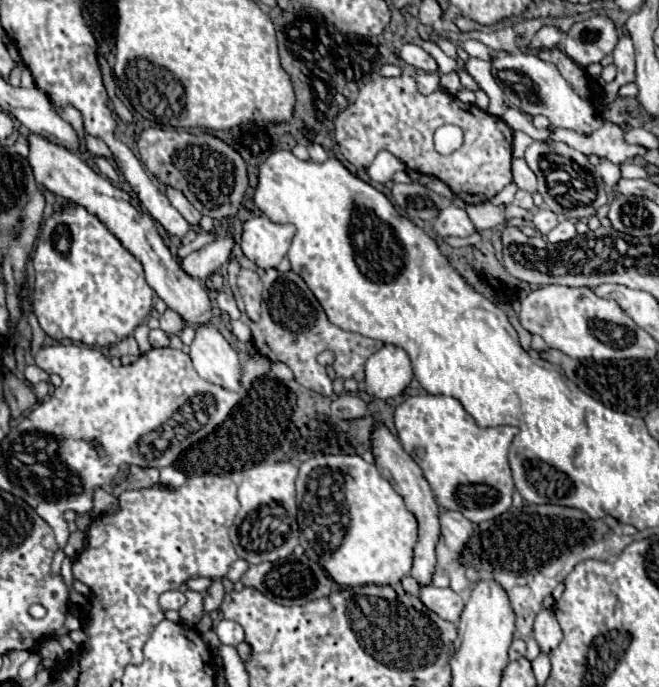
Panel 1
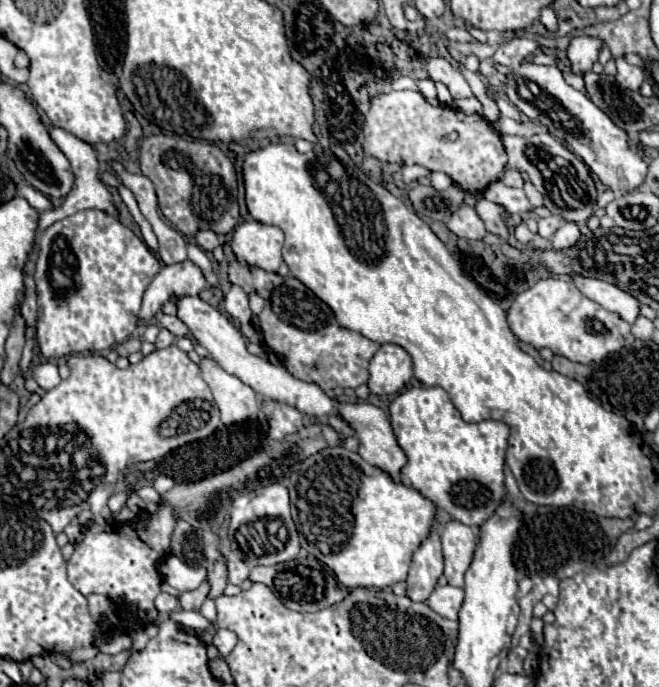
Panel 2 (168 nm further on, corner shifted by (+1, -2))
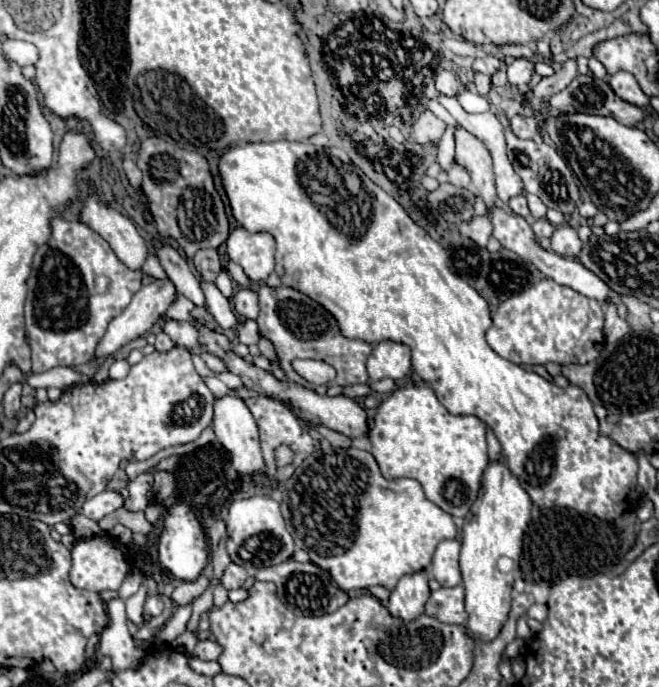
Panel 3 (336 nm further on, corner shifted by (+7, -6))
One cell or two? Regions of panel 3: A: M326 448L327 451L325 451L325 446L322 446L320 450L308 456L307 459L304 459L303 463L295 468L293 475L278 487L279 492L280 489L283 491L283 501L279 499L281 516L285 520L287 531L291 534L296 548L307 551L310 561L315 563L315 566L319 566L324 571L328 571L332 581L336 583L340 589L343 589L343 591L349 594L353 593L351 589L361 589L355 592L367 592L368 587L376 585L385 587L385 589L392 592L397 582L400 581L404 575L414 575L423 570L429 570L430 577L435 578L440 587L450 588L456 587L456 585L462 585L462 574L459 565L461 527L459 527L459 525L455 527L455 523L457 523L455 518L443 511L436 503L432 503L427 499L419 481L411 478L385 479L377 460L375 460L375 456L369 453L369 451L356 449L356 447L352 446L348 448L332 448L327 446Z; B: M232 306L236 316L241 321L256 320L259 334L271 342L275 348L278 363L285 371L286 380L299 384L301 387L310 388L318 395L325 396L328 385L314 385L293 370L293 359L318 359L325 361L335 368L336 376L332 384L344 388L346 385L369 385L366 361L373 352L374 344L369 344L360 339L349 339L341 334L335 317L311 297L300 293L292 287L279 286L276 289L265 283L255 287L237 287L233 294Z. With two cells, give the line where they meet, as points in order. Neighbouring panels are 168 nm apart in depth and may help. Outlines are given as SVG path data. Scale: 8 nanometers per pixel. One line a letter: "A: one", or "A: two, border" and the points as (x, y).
A: two, border (460, 539), (444, 539), (435, 548), (429, 569)
B: two, border (257, 289), (259, 312), (256, 319)

